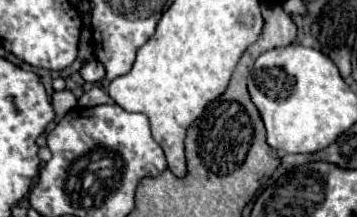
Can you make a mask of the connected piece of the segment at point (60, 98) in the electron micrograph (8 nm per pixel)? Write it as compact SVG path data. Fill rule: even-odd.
M64 89L64 91L56 91L54 93L54 97L52 97L52 107L54 107L54 111L56 111L56 117L54 117L54 121L46 127L46 131L38 137L38 145L46 145L46 135L58 125L58 121L70 111L70 109L74 109L78 105L78 101L76 101L76 97L74 97L74 93L72 91L68 91L68 89Z

